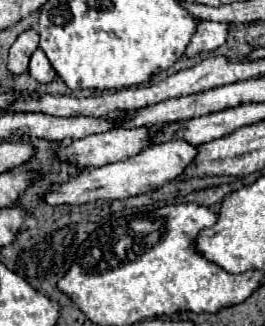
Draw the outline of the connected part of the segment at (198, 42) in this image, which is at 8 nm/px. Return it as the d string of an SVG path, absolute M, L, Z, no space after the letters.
M203 20L197 24L197 32L193 34L193 38L185 50L185 56L191 58L199 52L213 52L225 44L225 38L227 38L227 24Z

